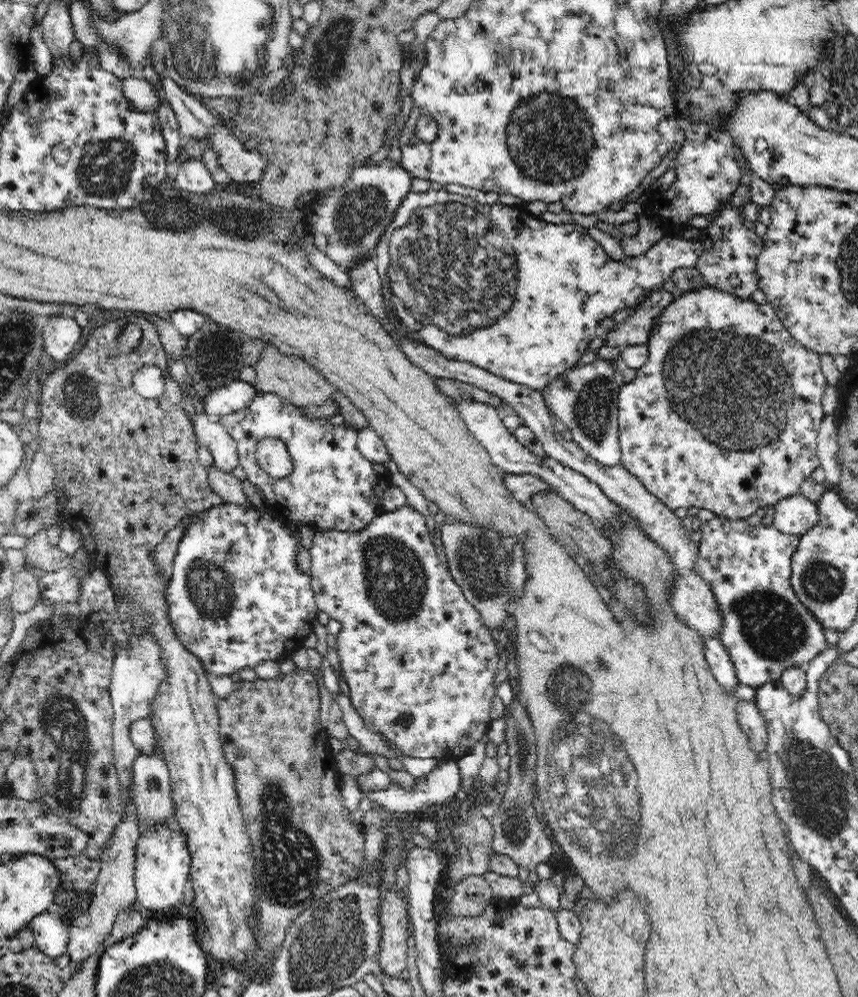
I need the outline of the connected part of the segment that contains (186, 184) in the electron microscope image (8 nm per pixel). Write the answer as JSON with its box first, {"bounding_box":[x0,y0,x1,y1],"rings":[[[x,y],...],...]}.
{"bounding_box":[175,159,219,194],"rings":[[[188,159],[179,167],[175,187],[192,194],[210,194],[219,189],[200,159]]]}

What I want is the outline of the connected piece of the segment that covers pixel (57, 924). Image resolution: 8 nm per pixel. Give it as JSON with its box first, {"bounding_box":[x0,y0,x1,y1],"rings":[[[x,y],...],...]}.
{"bounding_box":[28,913,69,959],"rings":[[[43,913],[36,916],[28,928],[34,935],[34,946],[39,948],[46,956],[55,959],[67,952],[69,933],[61,920]]]}

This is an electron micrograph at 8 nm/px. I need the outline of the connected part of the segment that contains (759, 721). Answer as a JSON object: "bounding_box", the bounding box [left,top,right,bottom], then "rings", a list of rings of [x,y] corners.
{"bounding_box":[736,700,768,753],"rings":[[[740,700],[736,708],[736,718],[748,739],[750,748],[757,753],[764,752],[765,745],[768,744],[768,731],[757,706],[752,702]]]}

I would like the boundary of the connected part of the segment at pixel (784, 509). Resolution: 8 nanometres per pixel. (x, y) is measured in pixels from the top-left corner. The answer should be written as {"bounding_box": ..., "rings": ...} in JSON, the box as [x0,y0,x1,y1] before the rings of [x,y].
{"bounding_box":[773,494,817,535],"rings":[[[800,494],[784,498],[775,506],[773,526],[780,532],[804,535],[817,521],[816,503]]]}

